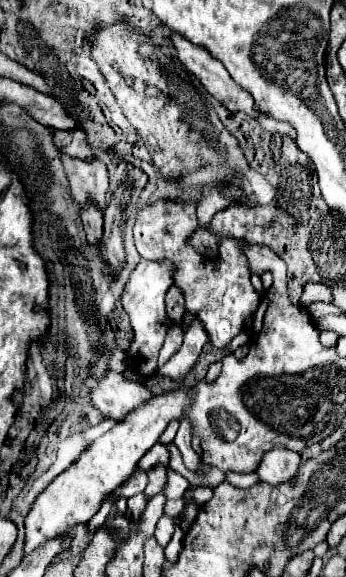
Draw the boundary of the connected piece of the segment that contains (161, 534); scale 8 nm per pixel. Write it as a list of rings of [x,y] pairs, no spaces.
[[[163,515],[163,517],[159,519],[159,523],[163,523],[163,525],[157,525],[157,529],[155,529],[155,539],[157,539],[157,543],[159,543],[161,547],[165,547],[165,545],[171,541],[173,533],[175,533],[175,527],[169,525],[169,523],[173,523],[173,519],[167,517],[167,515]]]

